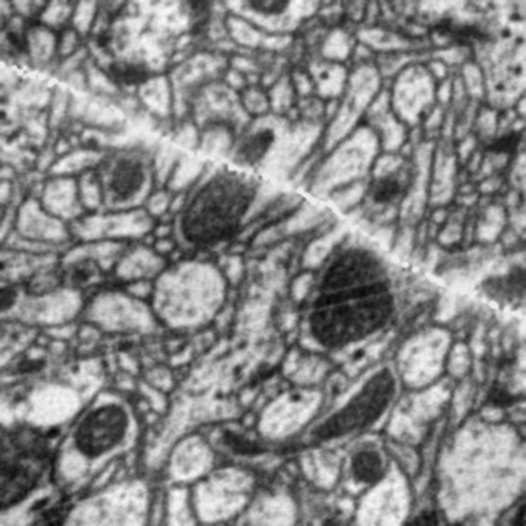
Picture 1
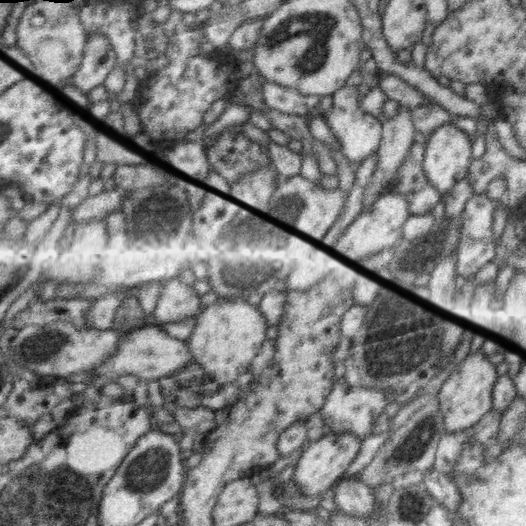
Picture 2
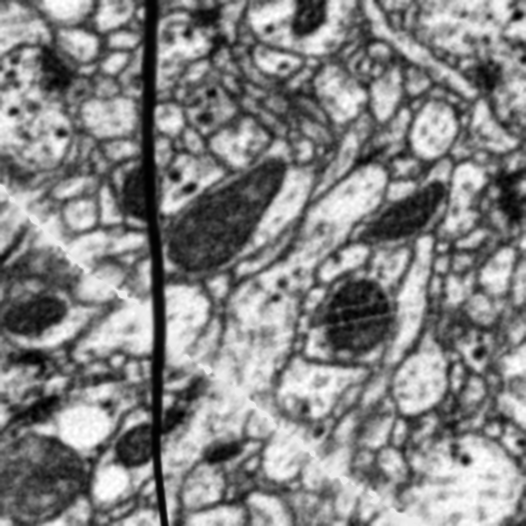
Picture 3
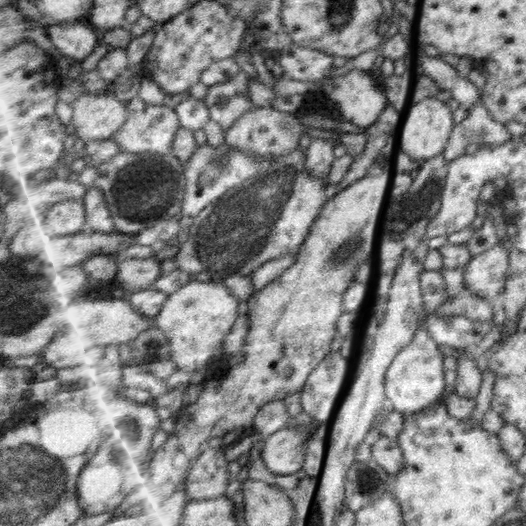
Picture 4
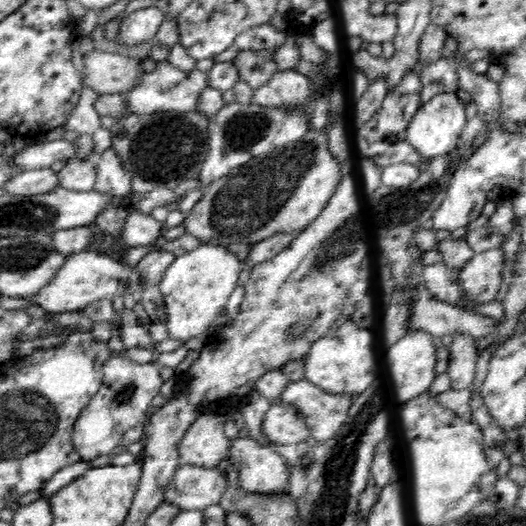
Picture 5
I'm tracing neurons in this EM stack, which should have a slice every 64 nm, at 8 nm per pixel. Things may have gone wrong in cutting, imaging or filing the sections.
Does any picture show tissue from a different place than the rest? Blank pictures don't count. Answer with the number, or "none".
none

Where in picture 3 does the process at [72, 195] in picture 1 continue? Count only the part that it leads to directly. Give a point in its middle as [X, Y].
[83, 213]

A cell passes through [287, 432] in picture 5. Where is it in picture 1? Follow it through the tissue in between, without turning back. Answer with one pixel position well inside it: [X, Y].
[284, 416]

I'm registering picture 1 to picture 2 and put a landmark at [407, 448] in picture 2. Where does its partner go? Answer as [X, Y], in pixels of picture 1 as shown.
[361, 408]

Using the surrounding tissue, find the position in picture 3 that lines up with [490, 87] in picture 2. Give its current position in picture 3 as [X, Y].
[482, 60]

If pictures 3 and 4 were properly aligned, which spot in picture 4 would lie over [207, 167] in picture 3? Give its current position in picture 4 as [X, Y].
[230, 166]

